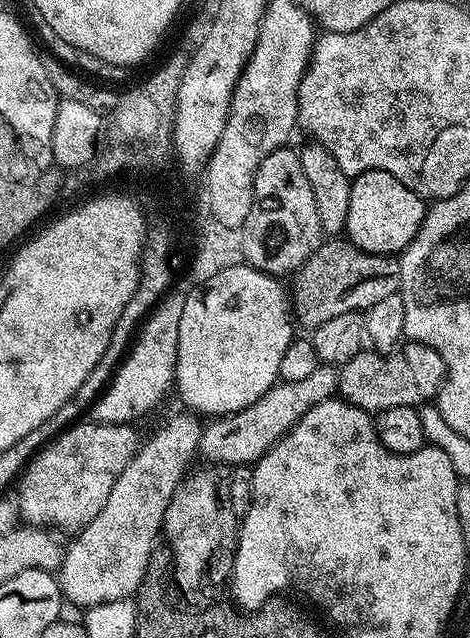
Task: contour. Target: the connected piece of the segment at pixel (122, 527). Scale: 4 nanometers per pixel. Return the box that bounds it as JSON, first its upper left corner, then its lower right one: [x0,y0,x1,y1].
[59,414,202,609]

